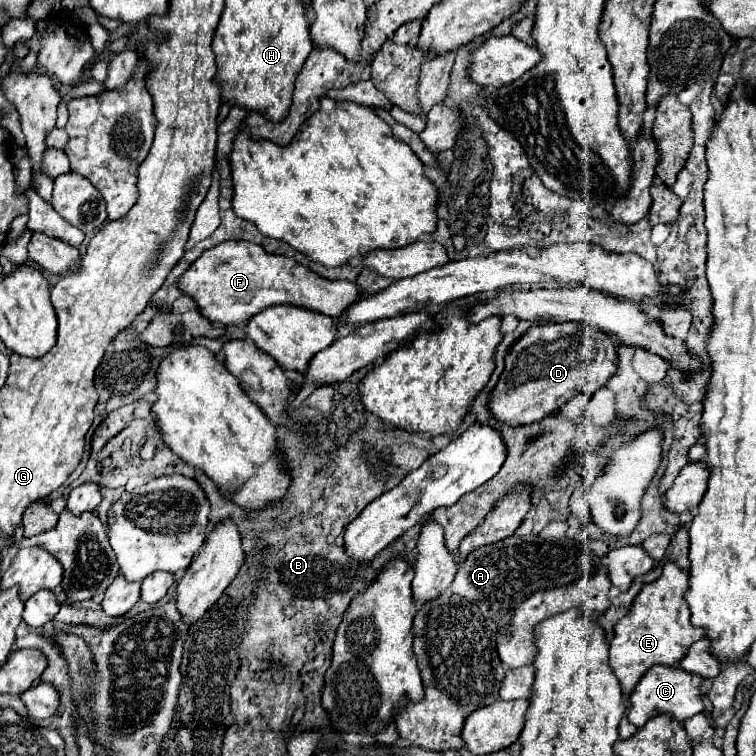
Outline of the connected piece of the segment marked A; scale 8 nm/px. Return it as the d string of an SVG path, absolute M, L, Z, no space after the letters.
M511 535L507 539L501 539L499 543L491 543L491 545L483 545L475 551L471 551L467 555L465 561L459 563L459 571L455 581L451 583L451 591L477 603L481 613L485 615L485 621L495 623L495 635L497 635L497 651L501 661L509 667L523 667L523 665L531 665L535 661L537 655L537 647L535 647L535 625L539 625L541 621L563 613L567 609L573 607L581 607L585 611L585 615L591 617L599 617L603 615L611 601L609 601L609 575L607 575L607 567L603 563L601 557L597 557L593 553L593 549L577 539L543 539L539 535L527 535L527 537L519 537L519 535Z

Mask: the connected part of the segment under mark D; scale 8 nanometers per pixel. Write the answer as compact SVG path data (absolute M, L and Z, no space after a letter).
M589 323L533 325L507 353L505 369L491 395L491 413L511 427L541 421L579 393L593 395L617 371L617 345Z

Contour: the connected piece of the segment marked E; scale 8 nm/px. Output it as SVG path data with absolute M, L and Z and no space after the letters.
M667 561L663 573L653 583L645 583L639 595L633 599L633 605L625 617L615 623L615 637L611 641L611 667L621 681L625 697L629 697L633 685L641 675L653 665L677 667L681 657L689 651L689 645L703 639L703 633L695 629L689 621L689 605L685 603L685 591L689 587L689 571L677 567L673 561Z

